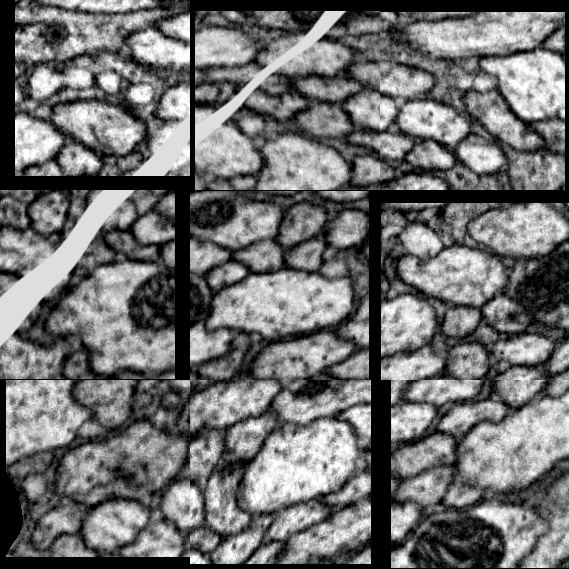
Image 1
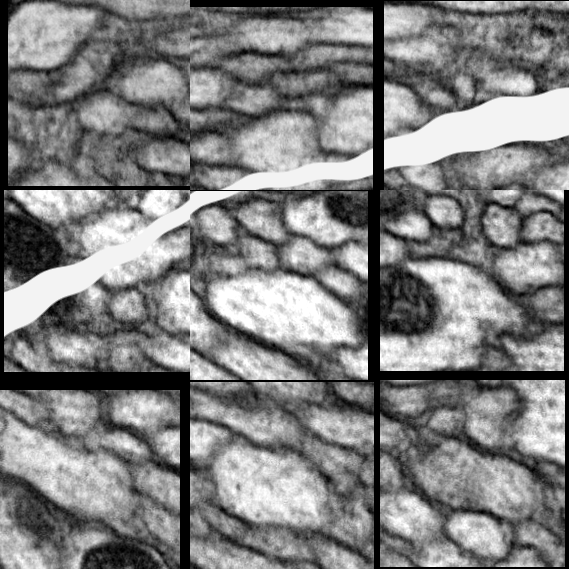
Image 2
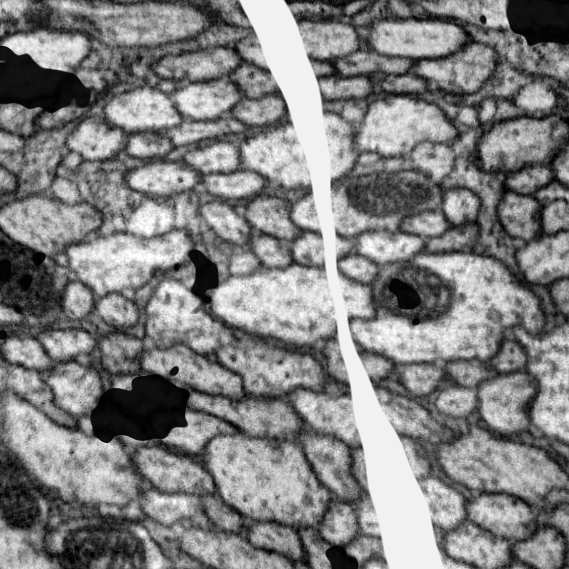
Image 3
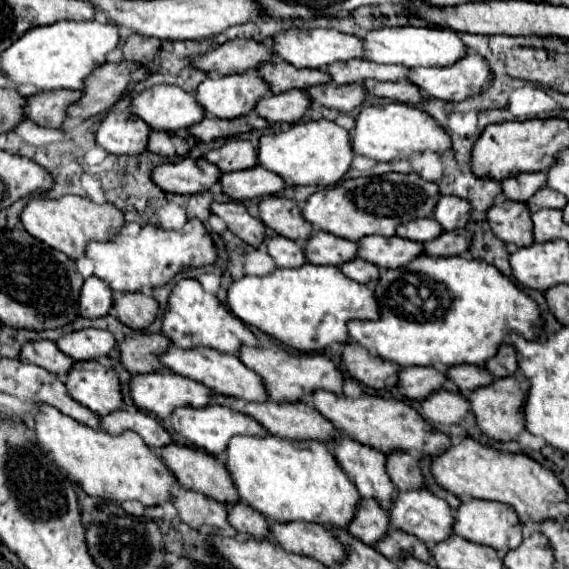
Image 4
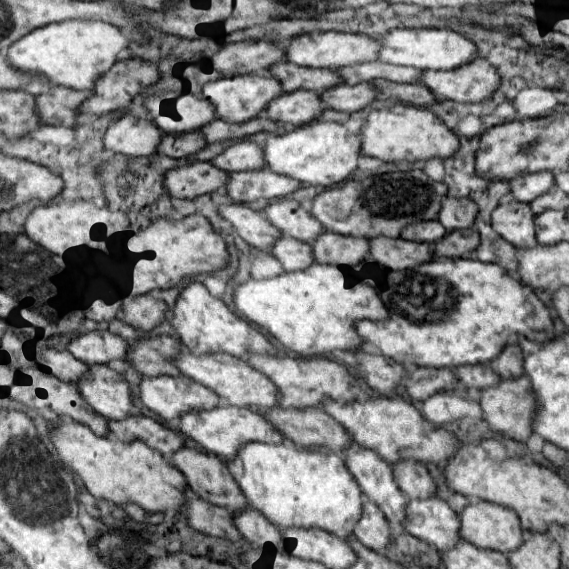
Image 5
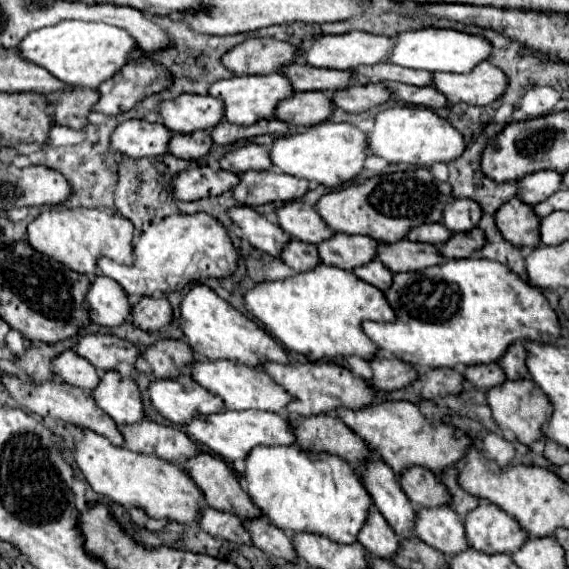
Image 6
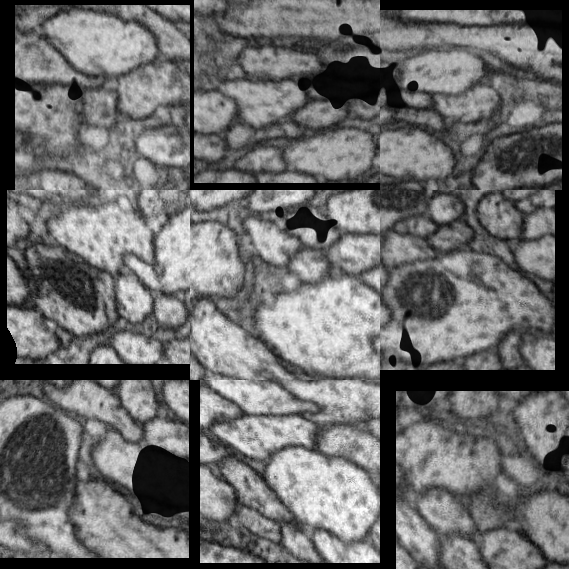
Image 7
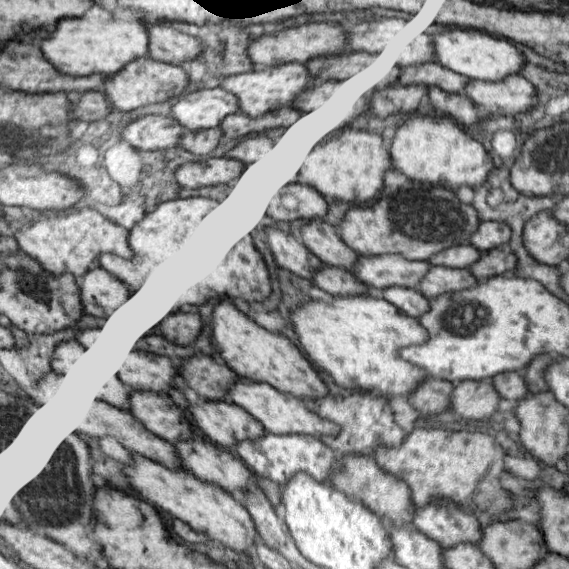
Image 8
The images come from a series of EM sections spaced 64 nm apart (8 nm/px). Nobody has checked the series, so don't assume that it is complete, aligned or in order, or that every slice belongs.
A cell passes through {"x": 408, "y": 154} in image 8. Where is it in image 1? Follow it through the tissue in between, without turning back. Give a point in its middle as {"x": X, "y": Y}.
{"x": 211, "y": 142}

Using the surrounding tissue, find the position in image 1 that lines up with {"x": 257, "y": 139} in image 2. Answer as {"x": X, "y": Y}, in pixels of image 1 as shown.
{"x": 314, "y": 162}

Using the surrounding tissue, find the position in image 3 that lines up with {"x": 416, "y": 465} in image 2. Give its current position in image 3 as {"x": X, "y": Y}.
{"x": 430, "y": 445}

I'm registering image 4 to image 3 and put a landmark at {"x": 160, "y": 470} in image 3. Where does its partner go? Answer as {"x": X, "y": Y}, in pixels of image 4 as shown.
{"x": 174, "y": 465}

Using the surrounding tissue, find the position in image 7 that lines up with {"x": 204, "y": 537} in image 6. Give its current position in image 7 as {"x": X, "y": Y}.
{"x": 229, "y": 528}

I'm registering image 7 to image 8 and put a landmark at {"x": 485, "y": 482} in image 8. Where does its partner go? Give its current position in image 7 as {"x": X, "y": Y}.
{"x": 489, "y": 487}

